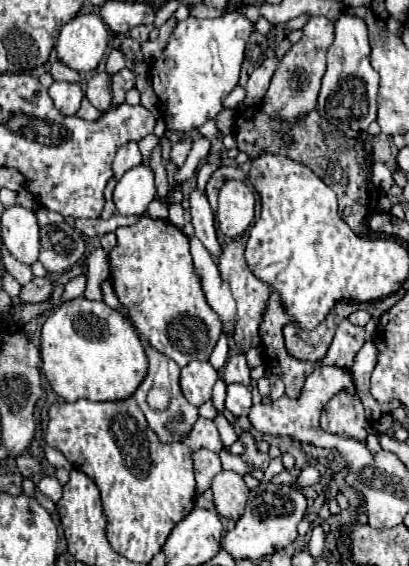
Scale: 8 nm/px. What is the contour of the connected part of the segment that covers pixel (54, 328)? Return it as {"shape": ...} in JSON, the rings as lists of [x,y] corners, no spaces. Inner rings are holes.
{"shape":[[[77,297],[57,307],[41,329],[43,375],[65,401],[121,401],[133,395],[147,375],[143,343],[133,323],[103,301]]]}

